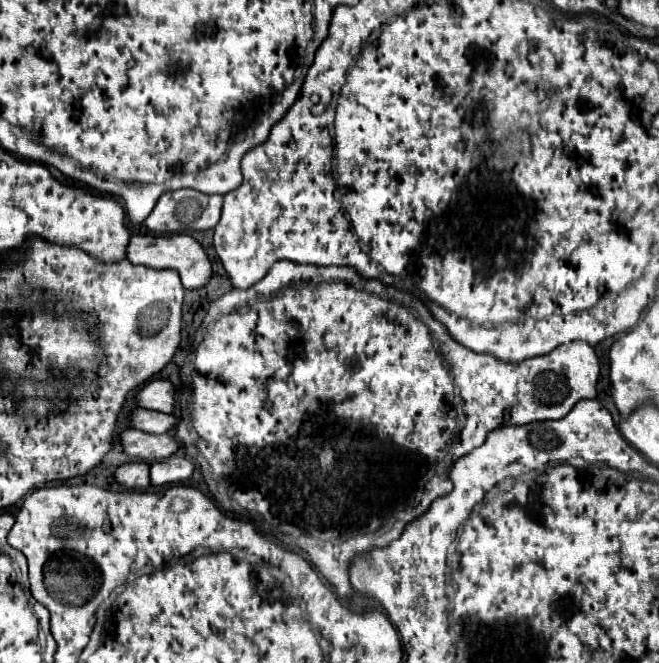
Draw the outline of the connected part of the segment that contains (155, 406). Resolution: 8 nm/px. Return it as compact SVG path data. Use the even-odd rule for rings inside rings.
M163 378L151 380L149 384L145 384L137 392L135 402L137 402L139 408L171 414L173 404L175 404L175 388L173 388L173 384L169 380L163 380Z

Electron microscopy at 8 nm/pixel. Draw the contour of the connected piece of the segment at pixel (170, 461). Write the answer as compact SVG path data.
M171 456L151 464L151 486L167 486L187 480L193 474L193 462L189 458Z

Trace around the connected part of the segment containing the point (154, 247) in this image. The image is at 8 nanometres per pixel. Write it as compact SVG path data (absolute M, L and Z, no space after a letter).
M171 234L171 236L131 236L129 244L127 244L127 260L131 264L143 264L149 268L171 268L177 270L183 286L187 290L195 290L207 284L207 280L211 278L211 262L205 254L205 250L201 248L201 244L197 240L193 240L187 234Z

